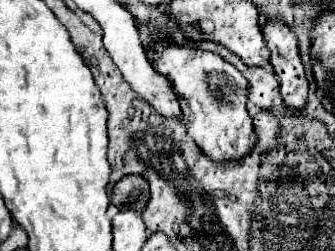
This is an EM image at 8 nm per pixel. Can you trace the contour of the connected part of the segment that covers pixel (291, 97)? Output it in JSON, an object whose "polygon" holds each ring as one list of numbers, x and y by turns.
{"polygon":[[266,20,262,26,264,40,272,52,270,64,280,82,280,94,286,106,298,106,292,110,304,110,308,98,308,80,298,54,296,34,282,20]]}

